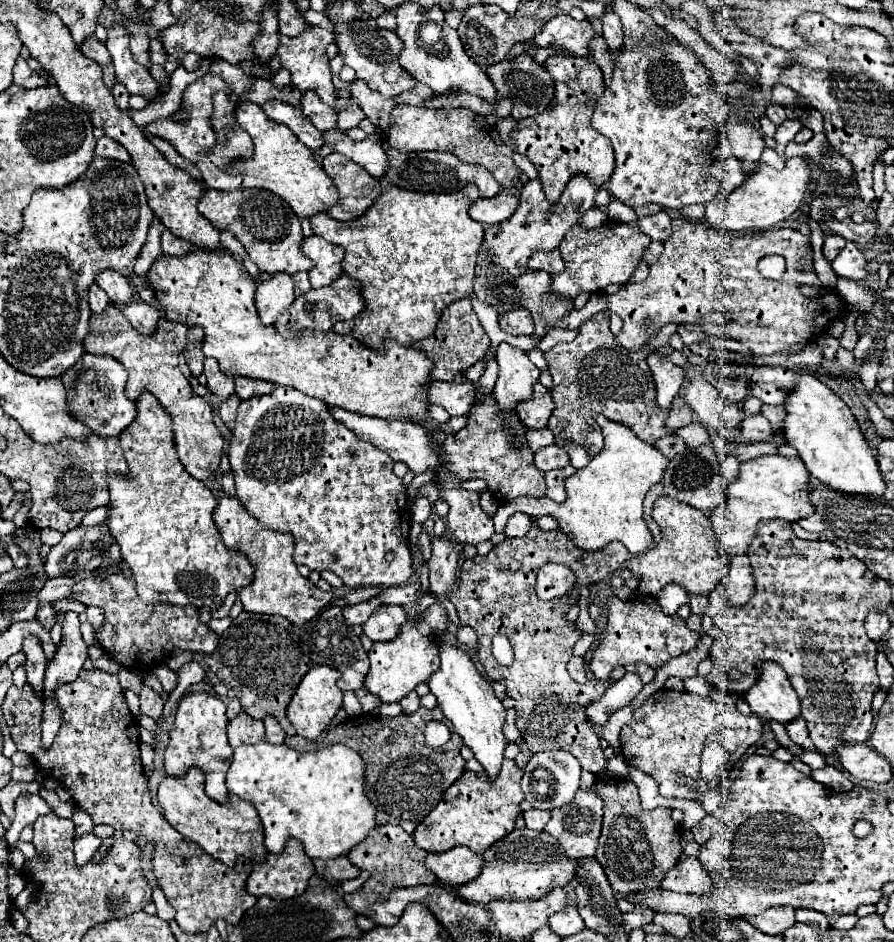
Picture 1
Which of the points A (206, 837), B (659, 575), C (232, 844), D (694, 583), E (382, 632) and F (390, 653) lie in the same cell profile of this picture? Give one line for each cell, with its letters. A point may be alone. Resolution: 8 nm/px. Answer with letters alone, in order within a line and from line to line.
A C
B D
E
F

